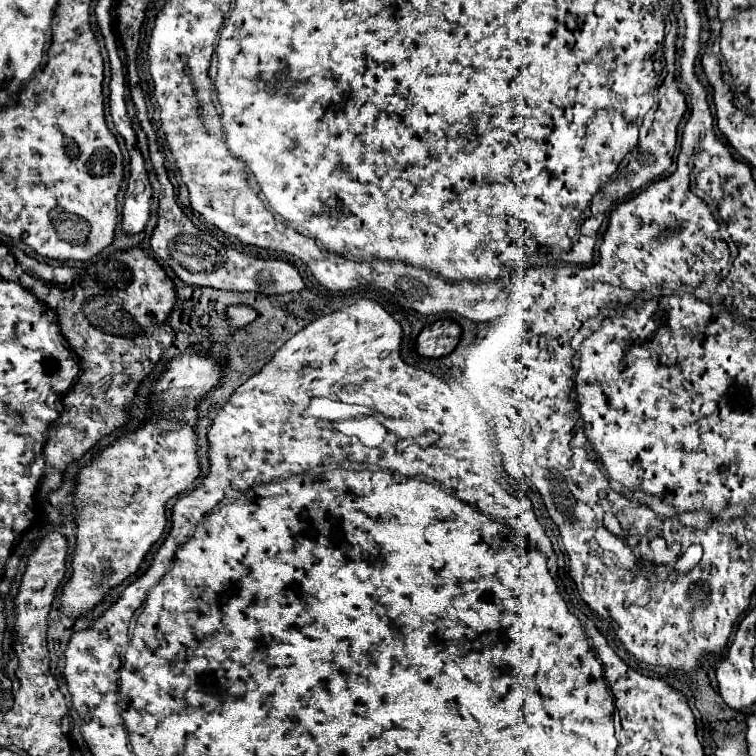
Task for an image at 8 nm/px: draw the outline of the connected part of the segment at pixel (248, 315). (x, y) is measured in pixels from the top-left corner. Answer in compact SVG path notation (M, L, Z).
M241 305L241 307L229 307L227 309L227 319L235 327L243 327L243 325L247 325L247 323L251 323L255 319L255 311L251 307L245 307L245 305Z

